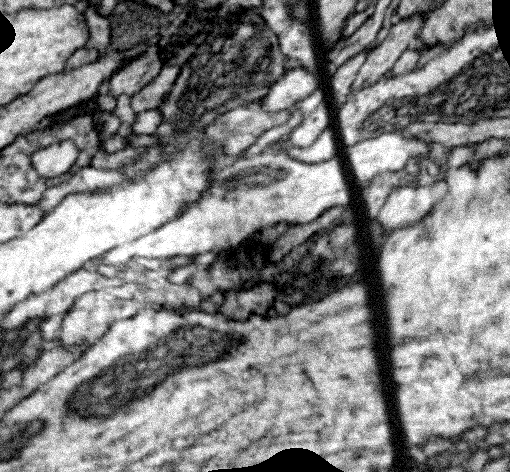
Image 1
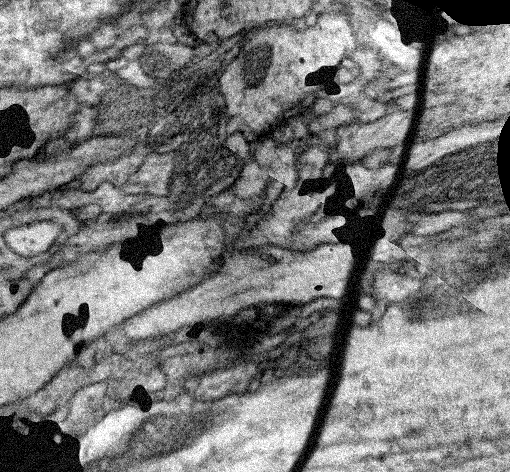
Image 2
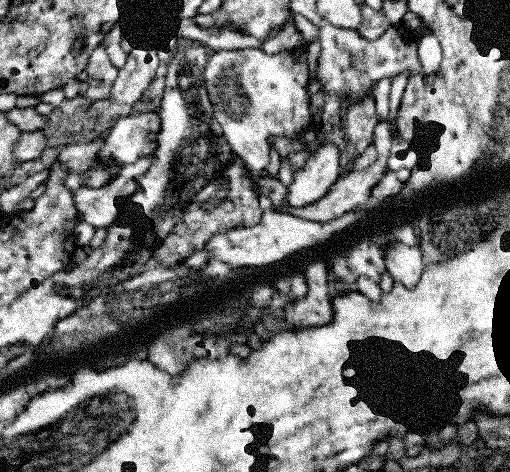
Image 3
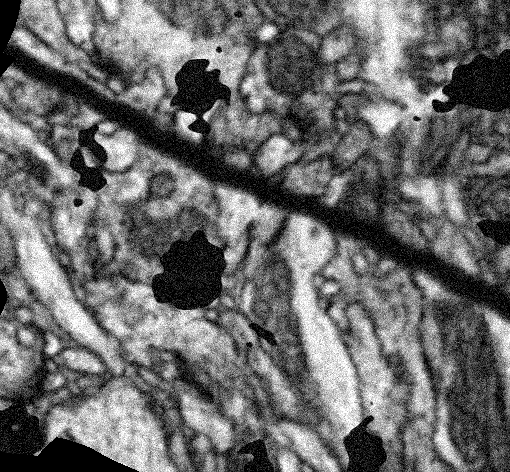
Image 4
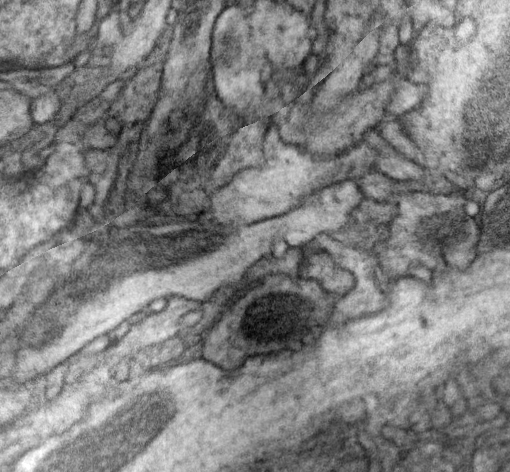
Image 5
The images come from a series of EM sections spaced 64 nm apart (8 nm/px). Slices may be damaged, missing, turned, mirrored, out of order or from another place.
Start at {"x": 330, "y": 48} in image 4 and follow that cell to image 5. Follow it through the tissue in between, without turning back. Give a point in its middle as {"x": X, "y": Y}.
{"x": 460, "y": 255}

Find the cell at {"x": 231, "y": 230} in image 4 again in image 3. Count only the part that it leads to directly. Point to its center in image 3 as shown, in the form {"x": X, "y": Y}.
{"x": 281, "y": 235}

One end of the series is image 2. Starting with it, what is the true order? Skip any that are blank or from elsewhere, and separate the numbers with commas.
2, 1, 3, 5, 4

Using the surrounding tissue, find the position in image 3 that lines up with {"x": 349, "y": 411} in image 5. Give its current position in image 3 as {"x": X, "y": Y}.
{"x": 301, "y": 438}

